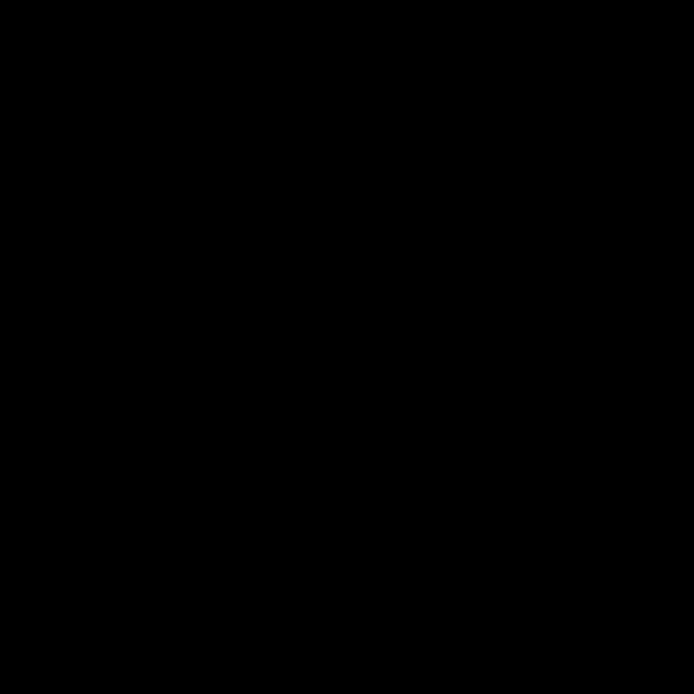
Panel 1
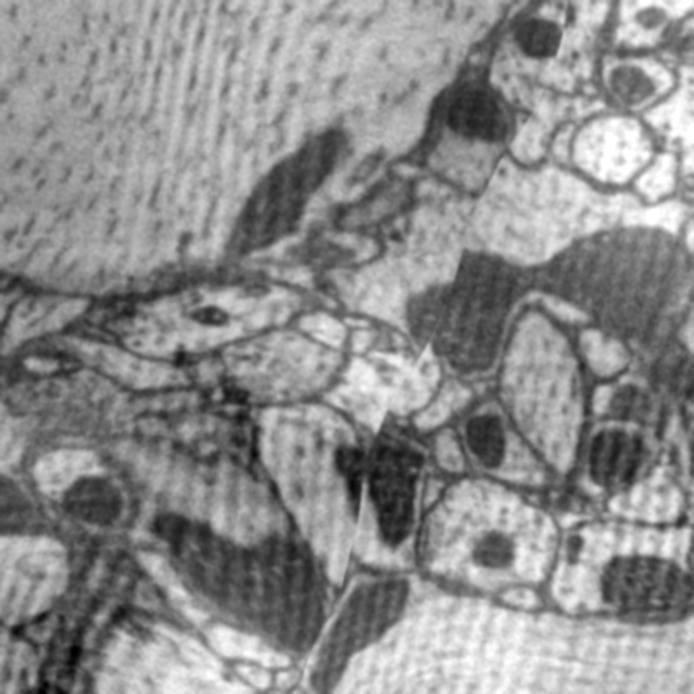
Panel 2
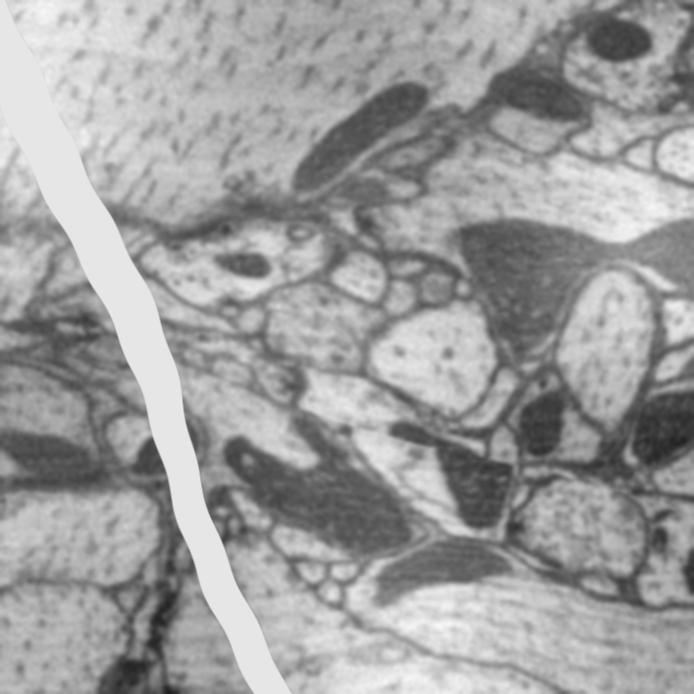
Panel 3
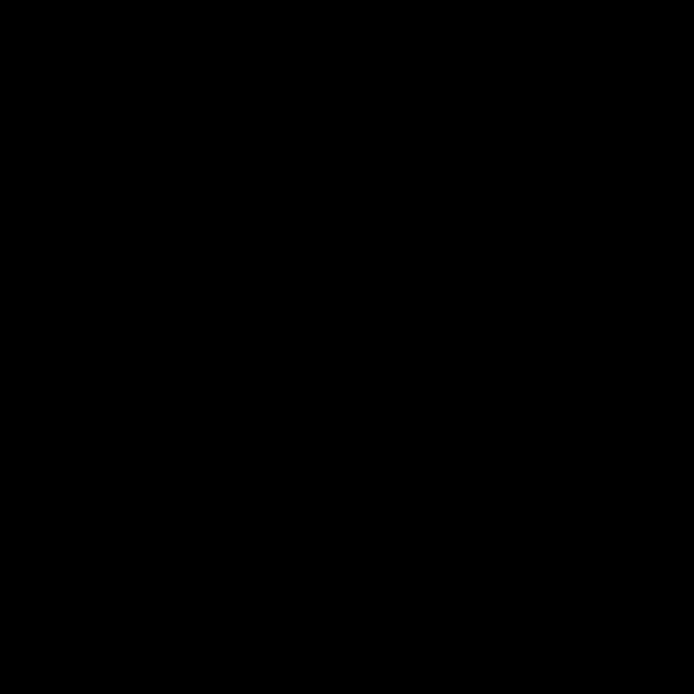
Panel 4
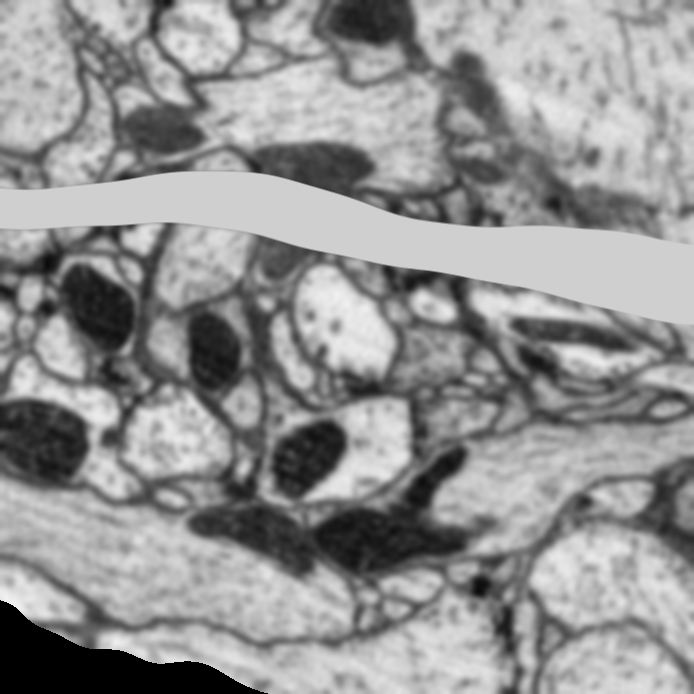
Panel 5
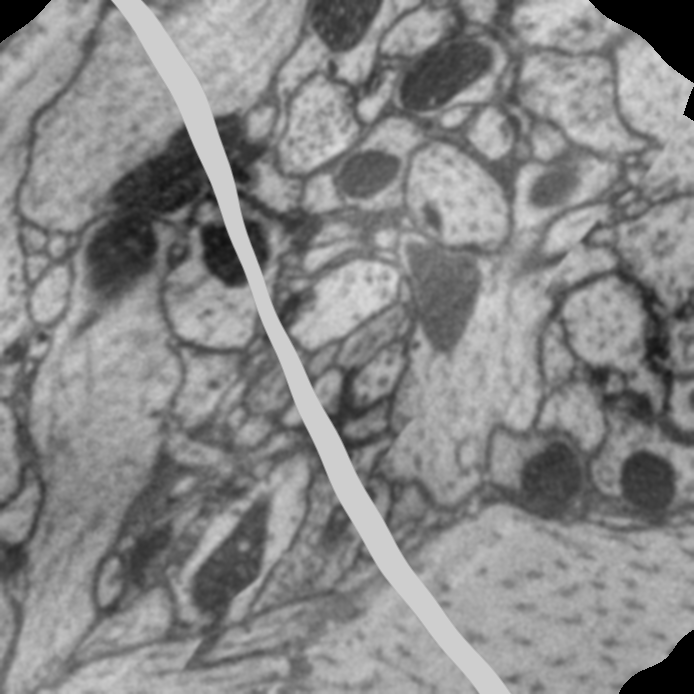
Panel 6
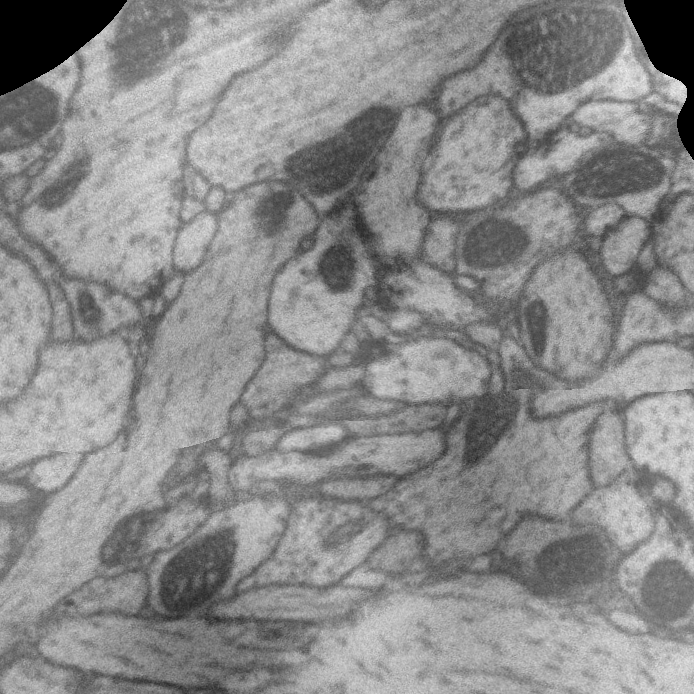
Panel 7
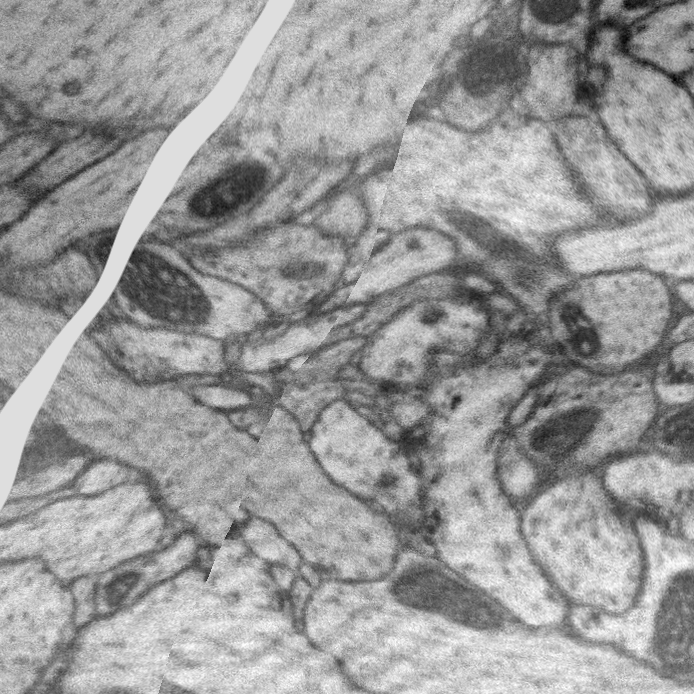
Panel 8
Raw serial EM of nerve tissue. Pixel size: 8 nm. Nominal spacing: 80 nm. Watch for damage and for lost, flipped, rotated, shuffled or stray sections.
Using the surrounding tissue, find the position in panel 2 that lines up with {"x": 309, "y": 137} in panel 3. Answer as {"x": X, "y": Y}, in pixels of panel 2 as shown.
{"x": 243, "y": 183}

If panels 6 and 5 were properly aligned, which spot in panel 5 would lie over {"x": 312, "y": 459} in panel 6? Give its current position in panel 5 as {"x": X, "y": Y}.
{"x": 484, "y": 292}

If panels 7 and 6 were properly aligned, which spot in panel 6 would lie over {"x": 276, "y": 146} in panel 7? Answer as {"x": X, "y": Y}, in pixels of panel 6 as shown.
{"x": 100, "y": 176}

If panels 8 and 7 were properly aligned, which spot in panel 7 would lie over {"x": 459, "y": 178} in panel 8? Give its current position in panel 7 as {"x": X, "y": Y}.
{"x": 485, "y": 496}

